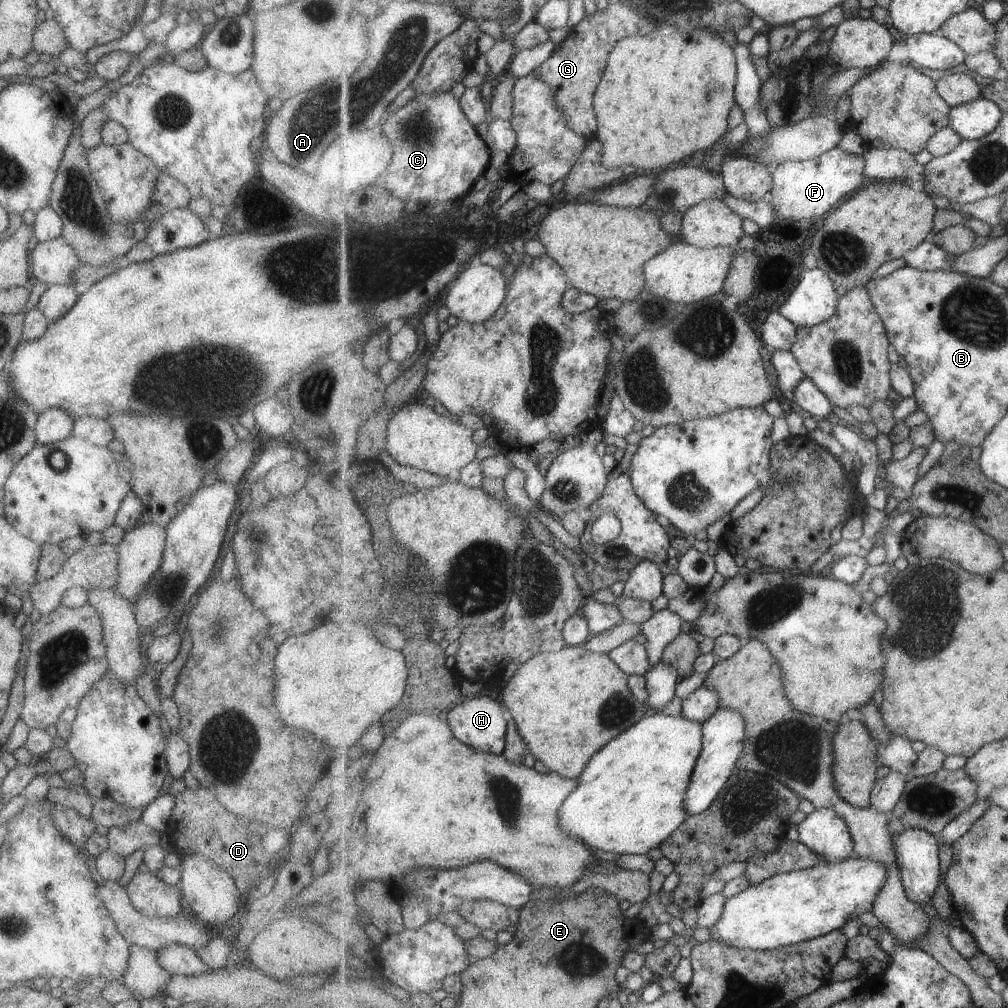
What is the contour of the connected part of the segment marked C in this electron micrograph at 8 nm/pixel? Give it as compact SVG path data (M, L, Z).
M451 91L443 92L436 97L430 97L428 94L414 96L404 107L386 117L381 131L393 142L395 152L387 170L377 178L376 185L381 191L393 194L405 202L413 200L435 204L465 196L469 188L473 188L477 178L481 174L484 175L491 164L490 145L477 134L475 125L471 124L471 120L463 112L460 100L457 100L457 96Z

